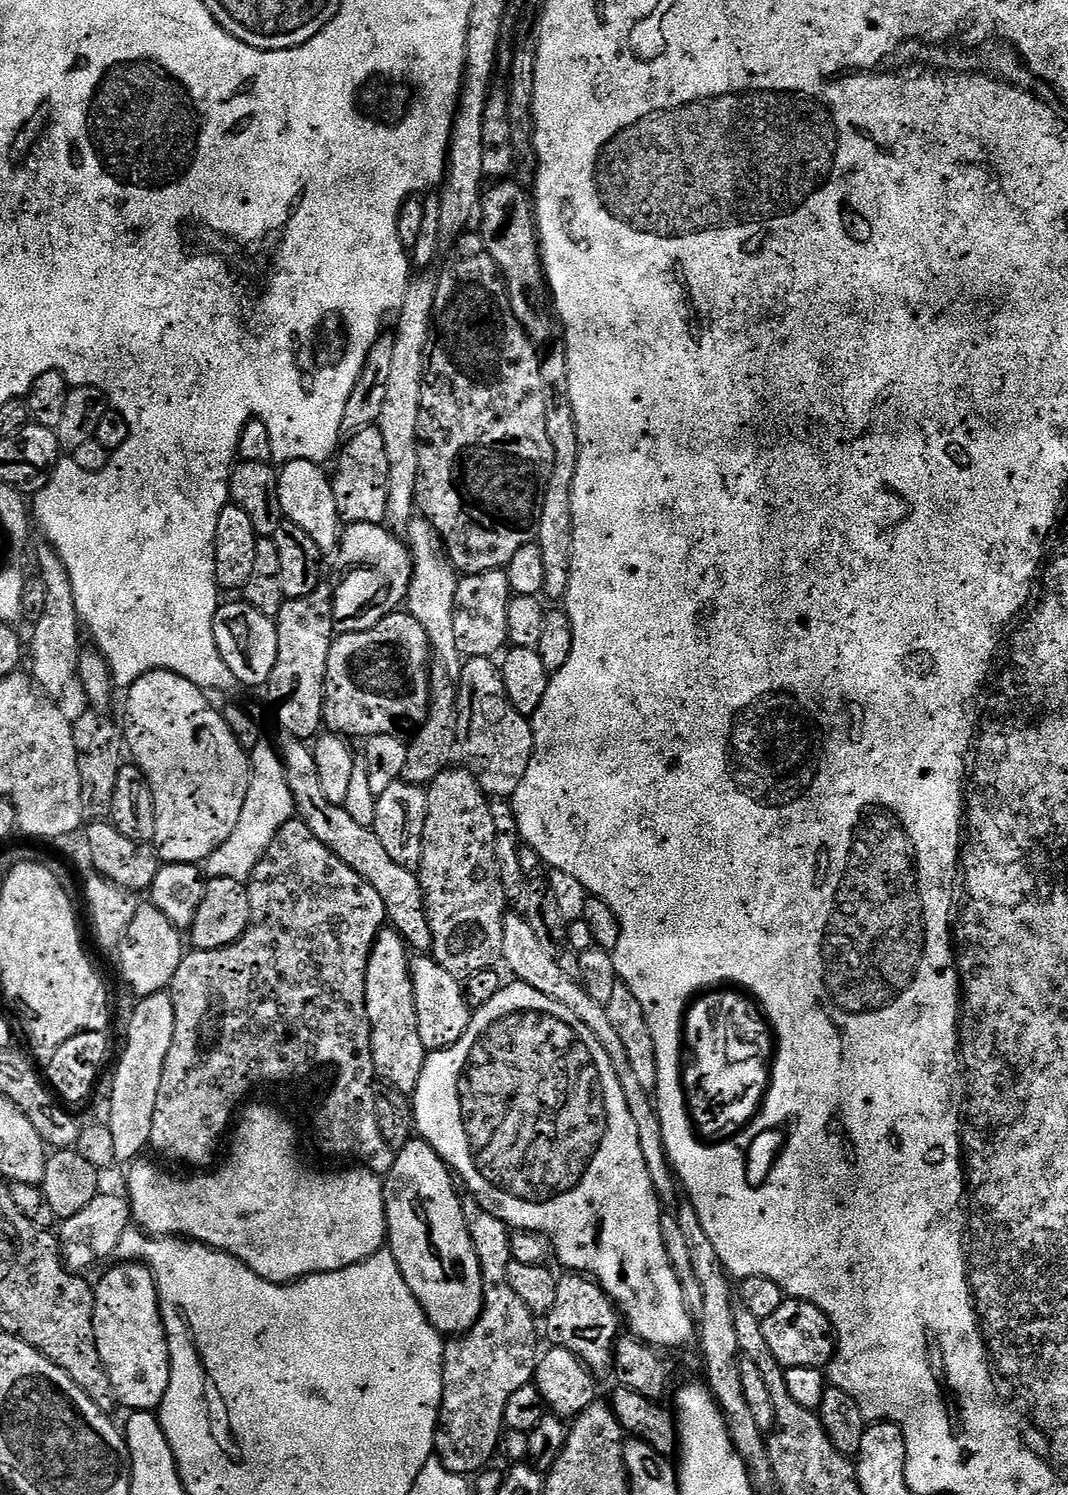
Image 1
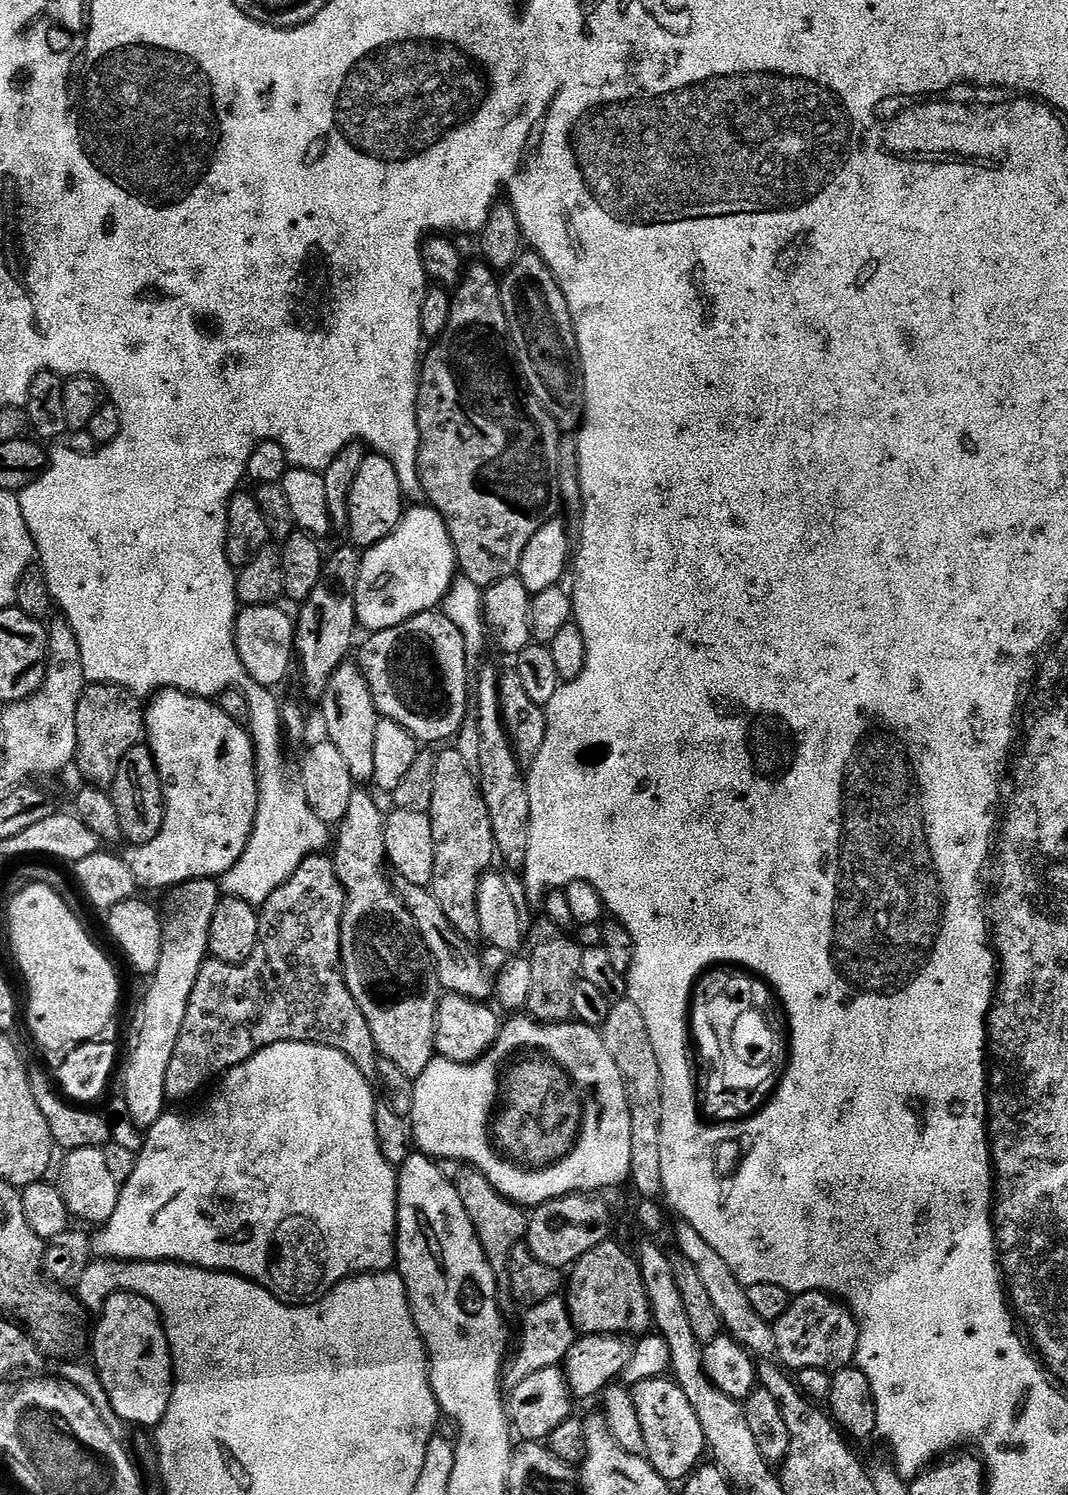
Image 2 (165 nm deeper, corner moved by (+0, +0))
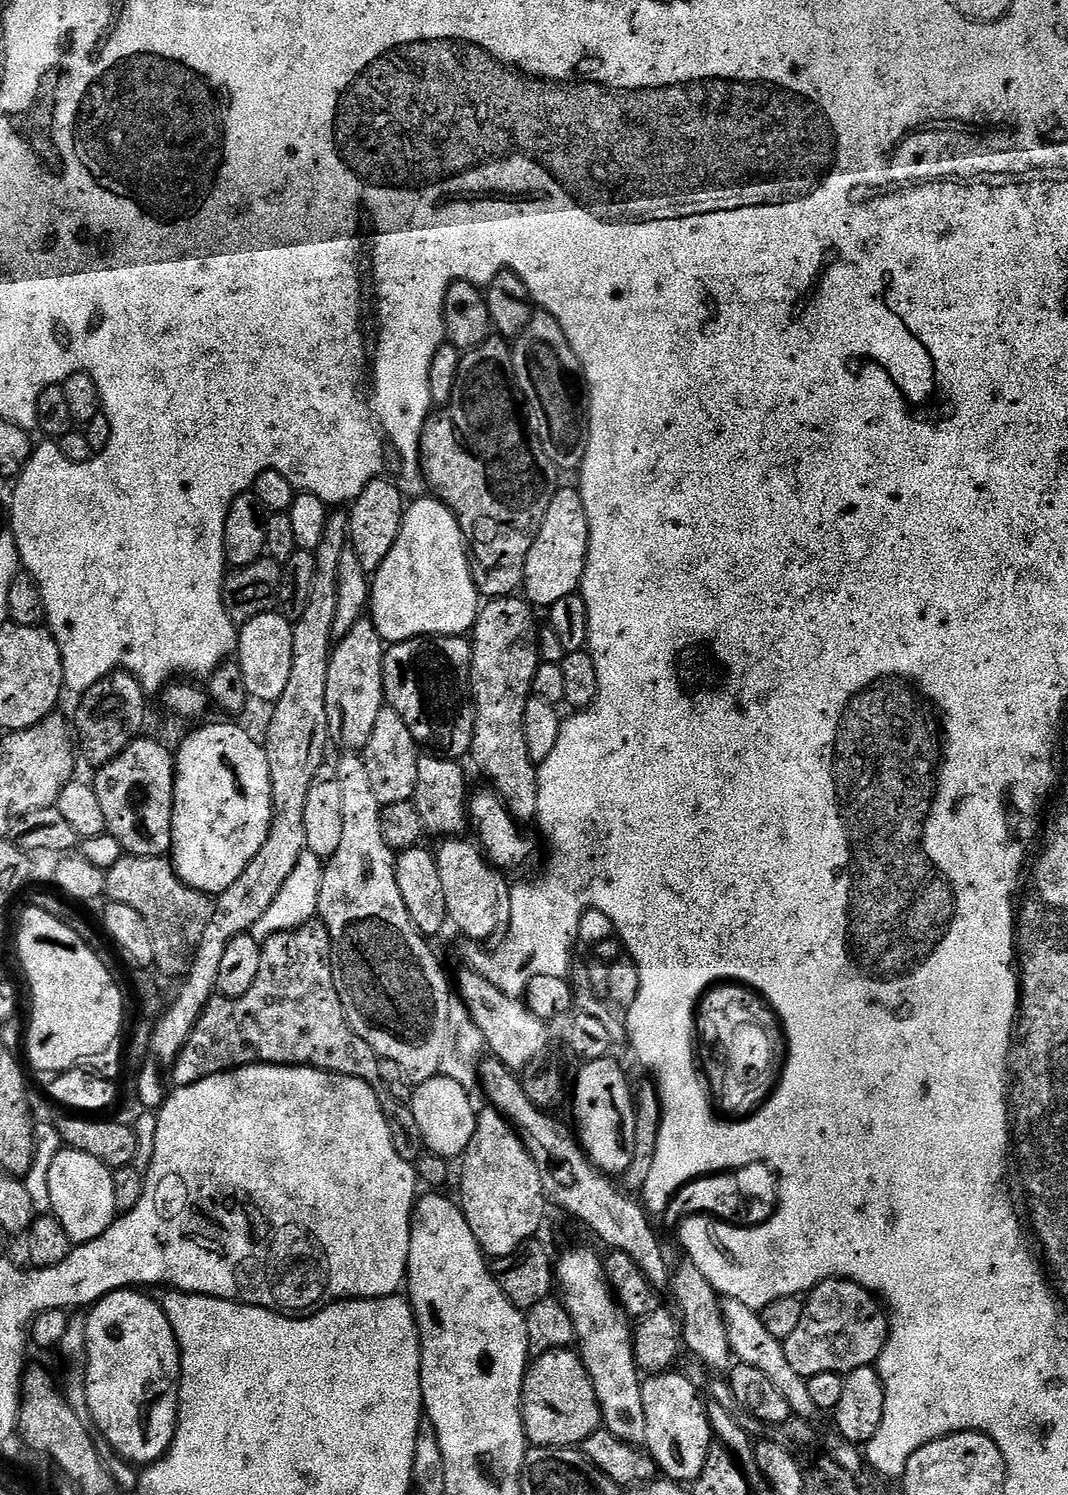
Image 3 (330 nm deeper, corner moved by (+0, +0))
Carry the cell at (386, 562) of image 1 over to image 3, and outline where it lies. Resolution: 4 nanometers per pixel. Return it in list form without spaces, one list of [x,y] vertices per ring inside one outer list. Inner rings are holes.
[[[416,498],[416,500],[407,505],[404,521],[400,527],[398,538],[394,542],[394,546],[390,550],[390,554],[386,554],[386,558],[381,562],[380,567],[376,569],[370,580],[370,619],[373,626],[378,630],[380,639],[388,644],[397,644],[402,640],[412,640],[415,636],[464,636],[471,633],[473,624],[476,623],[477,615],[482,607],[482,597],[476,591],[476,583],[472,580],[472,564],[470,563],[470,549],[464,539],[464,531],[460,528],[460,523],[456,521],[456,516],[451,508],[439,498],[431,498],[432,500],[420,500],[424,498]]]

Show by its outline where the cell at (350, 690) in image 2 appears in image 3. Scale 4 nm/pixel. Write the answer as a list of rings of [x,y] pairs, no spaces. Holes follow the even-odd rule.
[[[361,618],[345,635],[339,637],[332,649],[330,674],[326,674],[326,722],[328,735],[344,747],[344,750],[362,750],[370,742],[370,734],[374,732],[374,722],[378,714],[386,706],[384,698],[384,654],[385,641],[380,639],[378,630],[371,619]]]

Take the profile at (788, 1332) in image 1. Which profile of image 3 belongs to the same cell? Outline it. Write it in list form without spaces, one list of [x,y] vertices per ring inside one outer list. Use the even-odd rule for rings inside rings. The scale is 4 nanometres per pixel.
[[[833,1278],[824,1280],[807,1293],[802,1318],[794,1332],[783,1340],[786,1359],[802,1377],[826,1372],[847,1374],[859,1368],[871,1368],[879,1361],[888,1341],[890,1316],[885,1305],[873,1293],[852,1280]]]

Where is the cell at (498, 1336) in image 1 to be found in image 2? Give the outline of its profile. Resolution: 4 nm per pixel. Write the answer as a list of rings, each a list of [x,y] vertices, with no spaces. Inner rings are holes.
[[[464,1166],[461,1169],[461,1172],[454,1176],[458,1198],[462,1198],[462,1206],[466,1206],[466,1214],[470,1214],[470,1222],[474,1226],[482,1250],[494,1270],[497,1285],[501,1289],[507,1290],[510,1286],[508,1259],[514,1246],[521,1243],[528,1235],[529,1217],[524,1217],[525,1209],[506,1199],[477,1168]]]

